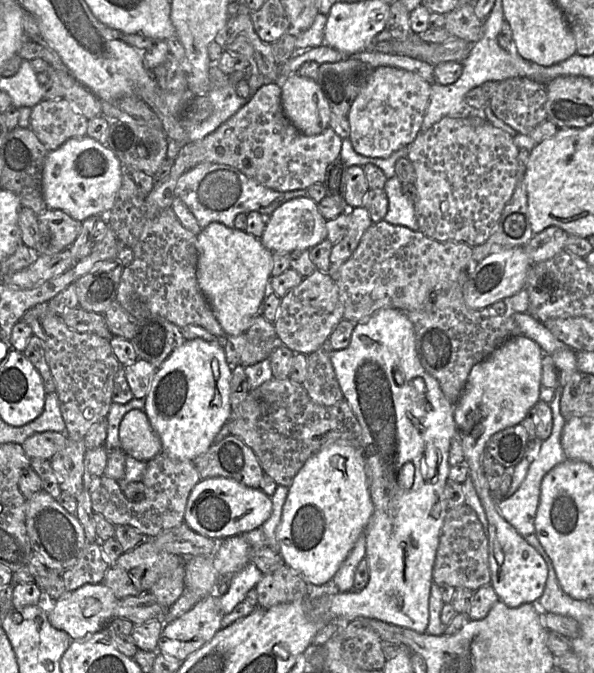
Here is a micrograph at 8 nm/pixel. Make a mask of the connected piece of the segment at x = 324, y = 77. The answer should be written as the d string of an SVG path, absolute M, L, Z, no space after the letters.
M354 58L319 64L315 81L333 113L347 116L374 68L376 67Z

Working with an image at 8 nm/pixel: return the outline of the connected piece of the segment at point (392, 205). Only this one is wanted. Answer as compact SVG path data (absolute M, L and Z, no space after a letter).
M395 175L387 179L383 188L388 197L388 211L384 220L393 225L406 226L413 231L420 227L415 215L414 202L403 192L402 182Z

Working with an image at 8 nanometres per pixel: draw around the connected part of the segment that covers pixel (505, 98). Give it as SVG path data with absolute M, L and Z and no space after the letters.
M512 77L498 82L488 104L501 121L518 133L529 134L547 119L545 83L527 77Z

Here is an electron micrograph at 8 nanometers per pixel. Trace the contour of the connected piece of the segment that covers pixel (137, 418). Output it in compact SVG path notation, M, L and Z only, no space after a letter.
M130 410L119 426L120 448L129 456L148 462L162 452L159 436L144 410Z

